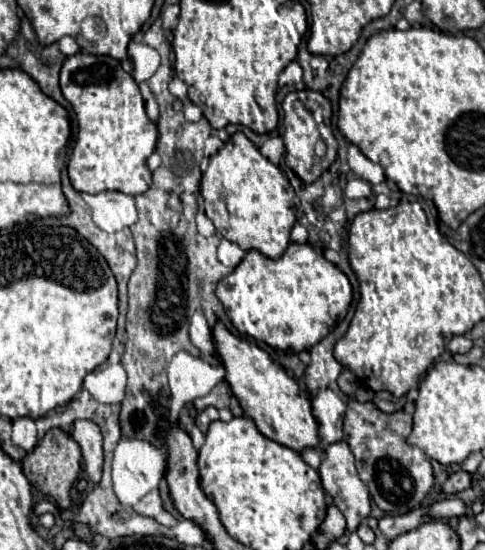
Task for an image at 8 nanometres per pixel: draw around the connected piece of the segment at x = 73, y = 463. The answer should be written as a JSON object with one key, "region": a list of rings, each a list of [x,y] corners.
{"region":[[[50,429],[44,435],[44,439],[34,447],[34,451],[26,453],[20,465],[22,465],[24,475],[32,483],[32,487],[36,487],[42,493],[50,493],[56,501],[60,497],[64,503],[64,499],[70,501],[70,489],[80,477],[80,461],[82,461],[82,455],[80,455],[78,443],[62,429]]]}

